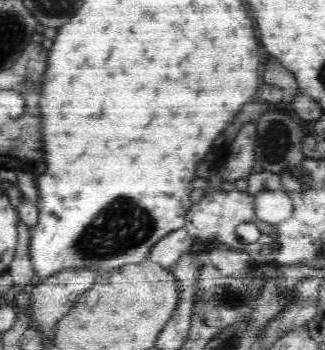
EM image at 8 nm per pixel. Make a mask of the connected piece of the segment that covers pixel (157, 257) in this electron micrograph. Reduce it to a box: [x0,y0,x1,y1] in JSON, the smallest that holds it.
[150,228,194,270]

